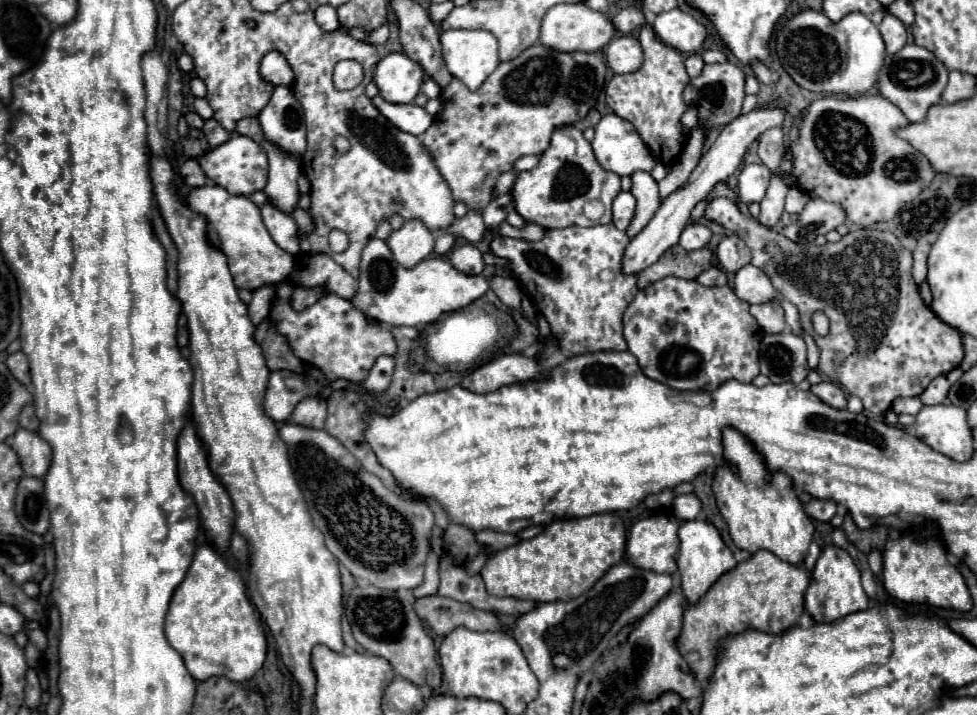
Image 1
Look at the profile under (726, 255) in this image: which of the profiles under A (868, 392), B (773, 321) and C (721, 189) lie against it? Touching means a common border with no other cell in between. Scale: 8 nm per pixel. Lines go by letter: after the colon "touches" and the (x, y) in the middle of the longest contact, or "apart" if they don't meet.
A: touches (746, 245)
B: apart
C: apart

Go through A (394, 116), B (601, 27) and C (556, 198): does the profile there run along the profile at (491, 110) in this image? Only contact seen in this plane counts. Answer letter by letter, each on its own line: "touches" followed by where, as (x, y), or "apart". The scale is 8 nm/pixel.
A: touches (428, 127)
B: touches (565, 51)
C: touches (552, 133)

